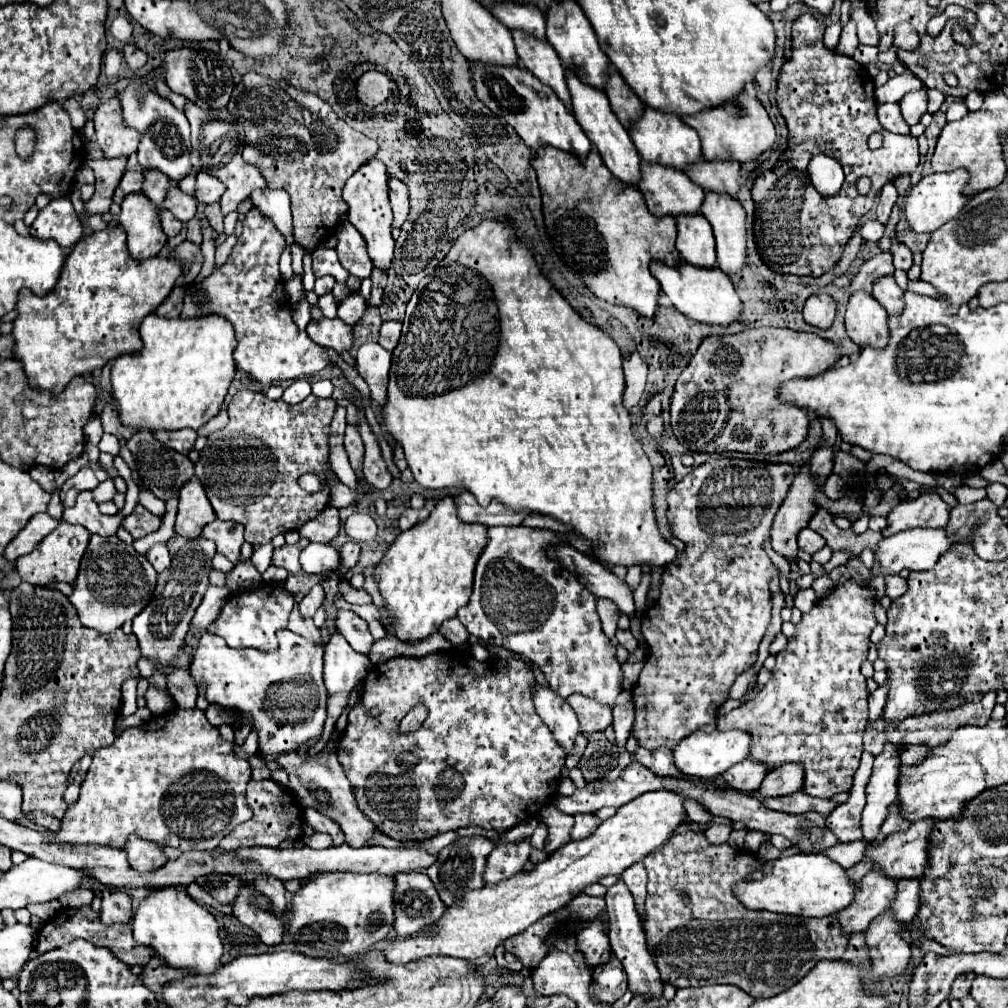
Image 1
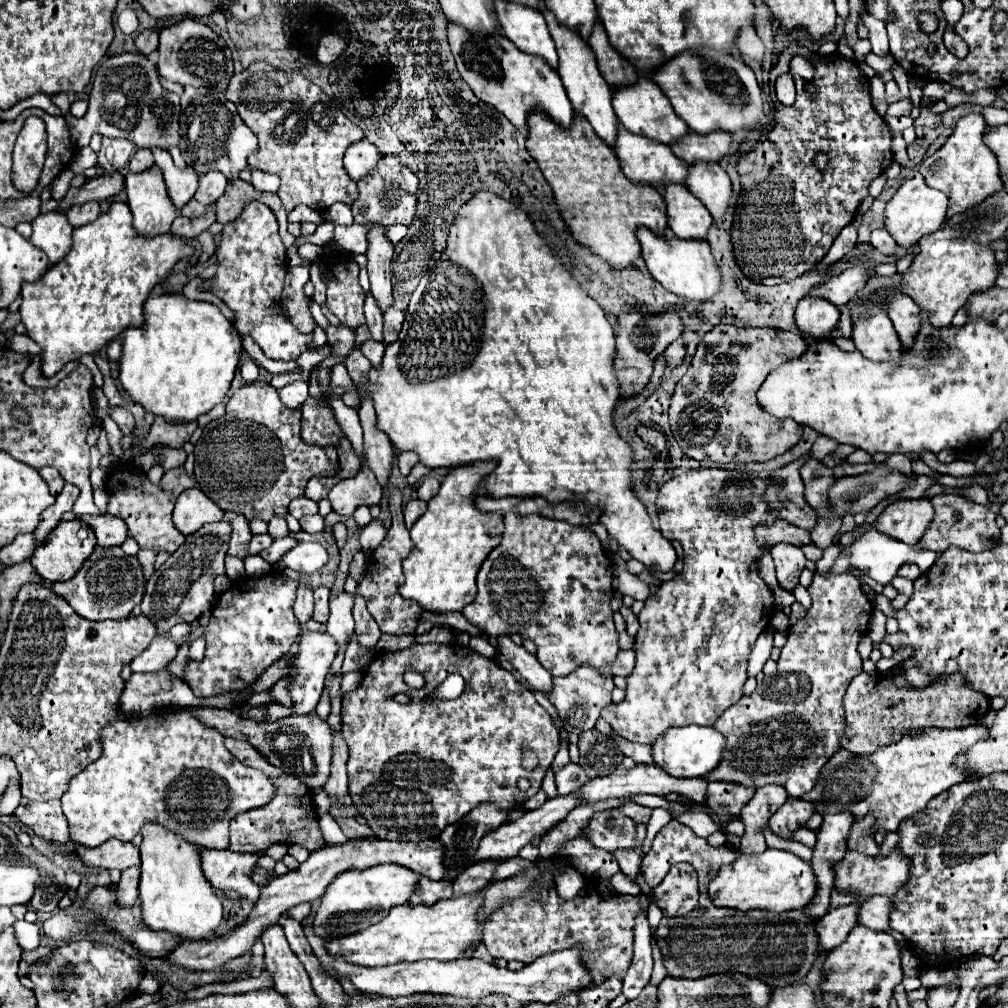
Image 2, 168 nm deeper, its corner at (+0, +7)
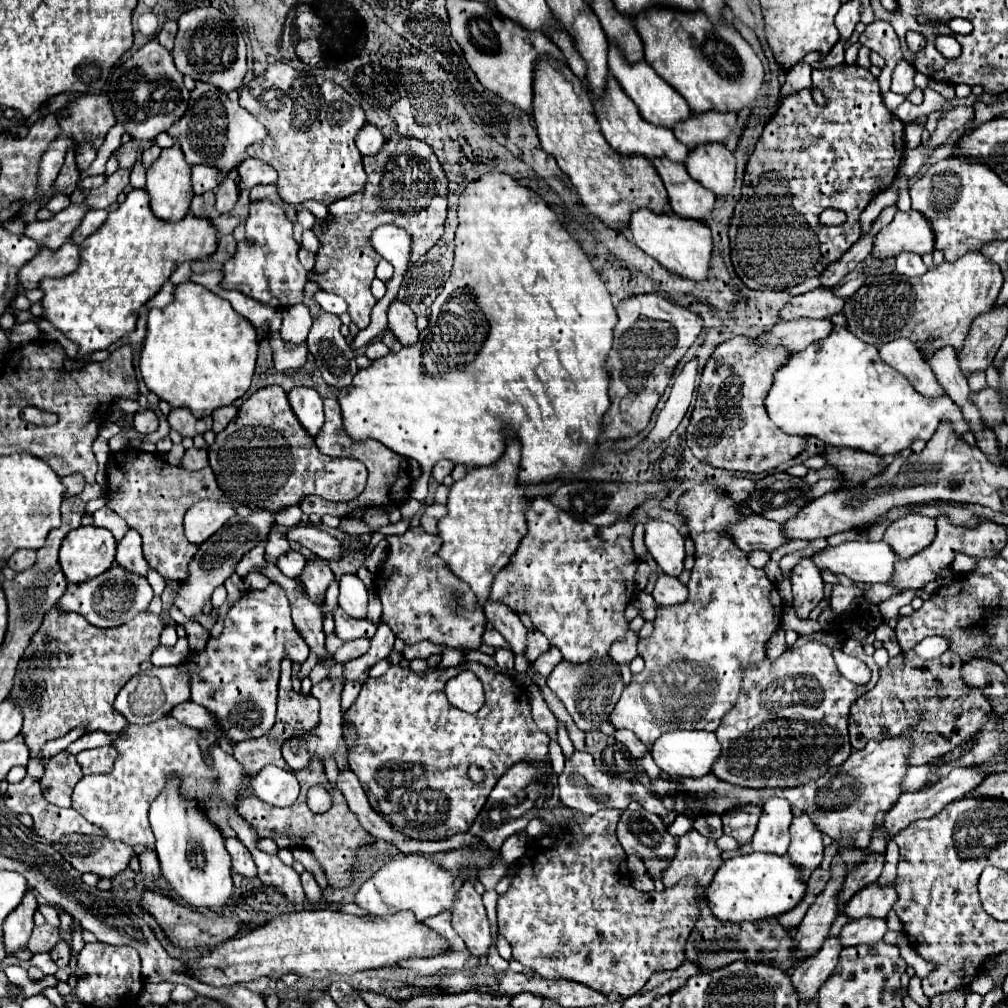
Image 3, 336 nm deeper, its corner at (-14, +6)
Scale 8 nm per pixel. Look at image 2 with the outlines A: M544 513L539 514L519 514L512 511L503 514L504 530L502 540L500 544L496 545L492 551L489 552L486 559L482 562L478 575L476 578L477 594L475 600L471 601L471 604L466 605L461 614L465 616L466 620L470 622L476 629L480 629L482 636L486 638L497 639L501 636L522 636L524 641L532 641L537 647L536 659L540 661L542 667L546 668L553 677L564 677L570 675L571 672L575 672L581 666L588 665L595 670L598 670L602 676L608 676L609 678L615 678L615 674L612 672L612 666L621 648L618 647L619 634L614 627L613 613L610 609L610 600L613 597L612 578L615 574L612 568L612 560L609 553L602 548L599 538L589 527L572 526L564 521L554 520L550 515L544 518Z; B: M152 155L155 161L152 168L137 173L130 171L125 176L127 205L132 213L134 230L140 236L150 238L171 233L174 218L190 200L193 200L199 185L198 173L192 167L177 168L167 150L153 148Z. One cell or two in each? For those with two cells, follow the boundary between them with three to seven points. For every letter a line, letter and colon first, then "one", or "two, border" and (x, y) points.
A: one
B: two, border (156, 165), (161, 172), (167, 196), (179, 210)

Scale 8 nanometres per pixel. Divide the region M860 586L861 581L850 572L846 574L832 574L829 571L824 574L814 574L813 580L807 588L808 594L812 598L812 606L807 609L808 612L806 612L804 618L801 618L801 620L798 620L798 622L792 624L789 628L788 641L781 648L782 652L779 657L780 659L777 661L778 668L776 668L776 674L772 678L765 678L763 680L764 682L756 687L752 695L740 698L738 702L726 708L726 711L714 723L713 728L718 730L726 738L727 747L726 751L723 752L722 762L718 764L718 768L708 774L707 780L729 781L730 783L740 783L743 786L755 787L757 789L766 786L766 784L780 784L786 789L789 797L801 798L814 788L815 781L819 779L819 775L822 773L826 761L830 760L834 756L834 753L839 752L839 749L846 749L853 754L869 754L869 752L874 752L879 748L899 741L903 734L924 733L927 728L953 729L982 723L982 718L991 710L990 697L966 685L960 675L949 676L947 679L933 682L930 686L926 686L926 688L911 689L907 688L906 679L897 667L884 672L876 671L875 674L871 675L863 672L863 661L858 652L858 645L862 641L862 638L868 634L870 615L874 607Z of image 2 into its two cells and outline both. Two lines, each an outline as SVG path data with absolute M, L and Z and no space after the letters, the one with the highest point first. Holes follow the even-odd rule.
M850 572L814 574L807 588L812 606L804 618L789 628L788 641L781 648L776 674L765 678L752 695L740 698L726 708L714 723L713 728L726 738L727 747L722 762L708 774L707 780L729 781L757 789L766 784L780 784L789 797L797 798L804 797L814 788L826 761L842 749L839 741L847 725L843 699L850 681L863 671L858 645L868 634L874 607L860 586L861 581Z
M899 668L868 675L859 673L850 681L843 699L847 720L839 743L853 754L869 754L899 741L903 734L924 733L927 728L953 729L982 723L991 710L990 697L966 685L960 675L933 682L921 689L907 688Z

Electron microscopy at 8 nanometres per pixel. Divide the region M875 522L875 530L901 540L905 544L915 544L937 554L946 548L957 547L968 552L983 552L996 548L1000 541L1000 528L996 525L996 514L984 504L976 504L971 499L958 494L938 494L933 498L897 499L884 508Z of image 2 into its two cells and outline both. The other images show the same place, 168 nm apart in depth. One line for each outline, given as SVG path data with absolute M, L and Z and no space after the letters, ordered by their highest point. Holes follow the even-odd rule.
M938 494L931 499L935 516L922 539L918 541L918 548L926 548L937 554L945 552L946 548L957 547L968 552L983 552L996 548L1000 541L1000 528L996 525L996 514L984 504L976 504L971 499L958 494Z
M928 497L917 500L897 499L877 517L875 530L901 540L902 543L917 545L934 516L934 505Z

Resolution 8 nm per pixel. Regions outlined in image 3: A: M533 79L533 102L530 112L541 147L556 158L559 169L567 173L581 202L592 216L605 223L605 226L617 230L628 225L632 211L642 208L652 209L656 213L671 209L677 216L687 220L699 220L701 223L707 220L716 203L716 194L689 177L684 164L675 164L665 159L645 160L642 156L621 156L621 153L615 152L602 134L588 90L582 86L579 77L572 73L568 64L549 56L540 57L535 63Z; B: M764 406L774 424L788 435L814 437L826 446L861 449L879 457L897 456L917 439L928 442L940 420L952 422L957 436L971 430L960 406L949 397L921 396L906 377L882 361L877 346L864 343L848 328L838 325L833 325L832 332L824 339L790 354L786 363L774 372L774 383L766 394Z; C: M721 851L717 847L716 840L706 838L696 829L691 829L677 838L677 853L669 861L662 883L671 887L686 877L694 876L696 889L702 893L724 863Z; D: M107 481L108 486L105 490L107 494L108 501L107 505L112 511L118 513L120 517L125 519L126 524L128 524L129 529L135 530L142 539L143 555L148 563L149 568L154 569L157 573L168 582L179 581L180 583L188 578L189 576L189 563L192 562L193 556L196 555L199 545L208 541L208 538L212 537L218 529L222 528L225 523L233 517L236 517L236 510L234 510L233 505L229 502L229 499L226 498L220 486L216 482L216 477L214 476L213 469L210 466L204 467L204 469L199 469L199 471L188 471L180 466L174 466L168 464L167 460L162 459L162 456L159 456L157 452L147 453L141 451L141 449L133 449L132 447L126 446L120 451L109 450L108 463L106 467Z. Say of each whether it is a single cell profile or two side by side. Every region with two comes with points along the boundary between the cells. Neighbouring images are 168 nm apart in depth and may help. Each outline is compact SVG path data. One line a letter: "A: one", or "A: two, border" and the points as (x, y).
A: two, border (651, 160), (651, 165), (666, 191), (667, 203), (670, 208)
B: one
C: one
D: two, border (228, 502), (206, 497), (198, 500), (184, 514), (183, 533), (197, 546)

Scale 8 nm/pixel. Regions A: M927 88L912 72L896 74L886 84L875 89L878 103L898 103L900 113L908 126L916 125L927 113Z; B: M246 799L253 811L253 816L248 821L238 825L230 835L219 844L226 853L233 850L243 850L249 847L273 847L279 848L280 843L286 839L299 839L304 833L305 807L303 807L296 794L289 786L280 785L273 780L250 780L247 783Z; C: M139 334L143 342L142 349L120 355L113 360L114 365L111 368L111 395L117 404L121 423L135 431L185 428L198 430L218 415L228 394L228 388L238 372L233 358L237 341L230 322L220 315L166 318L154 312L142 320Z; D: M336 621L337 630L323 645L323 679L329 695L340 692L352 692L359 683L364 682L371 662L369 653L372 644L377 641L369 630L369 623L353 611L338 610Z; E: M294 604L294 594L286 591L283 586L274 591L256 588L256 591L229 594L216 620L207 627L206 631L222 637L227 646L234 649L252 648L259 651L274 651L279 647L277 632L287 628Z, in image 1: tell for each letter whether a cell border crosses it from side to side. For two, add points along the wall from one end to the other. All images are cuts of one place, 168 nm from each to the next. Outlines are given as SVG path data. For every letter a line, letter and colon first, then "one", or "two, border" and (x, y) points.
A: two, border (924, 87), (910, 90), (897, 102)
B: one
C: one
D: two, border (336, 630), (355, 650), (368, 656)
E: one

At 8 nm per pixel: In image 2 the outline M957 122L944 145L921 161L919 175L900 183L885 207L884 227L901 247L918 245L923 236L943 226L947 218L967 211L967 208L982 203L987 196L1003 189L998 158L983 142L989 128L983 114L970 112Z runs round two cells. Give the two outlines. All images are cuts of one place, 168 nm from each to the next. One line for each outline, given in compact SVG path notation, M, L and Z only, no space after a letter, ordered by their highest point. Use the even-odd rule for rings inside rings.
M970 112L962 115L957 122L954 132L948 136L944 145L919 164L919 175L926 184L948 195L947 218L982 203L987 196L994 195L994 192L1003 189L1004 186L1002 177L999 176L998 158L983 142L985 132L989 128L983 114Z
M917 175L914 178L908 178L904 183L900 183L896 194L891 196L891 200L885 207L884 227L899 246L913 247L918 245L923 236L929 235L943 226L947 219L948 206L948 195L941 190L930 188L923 177Z

